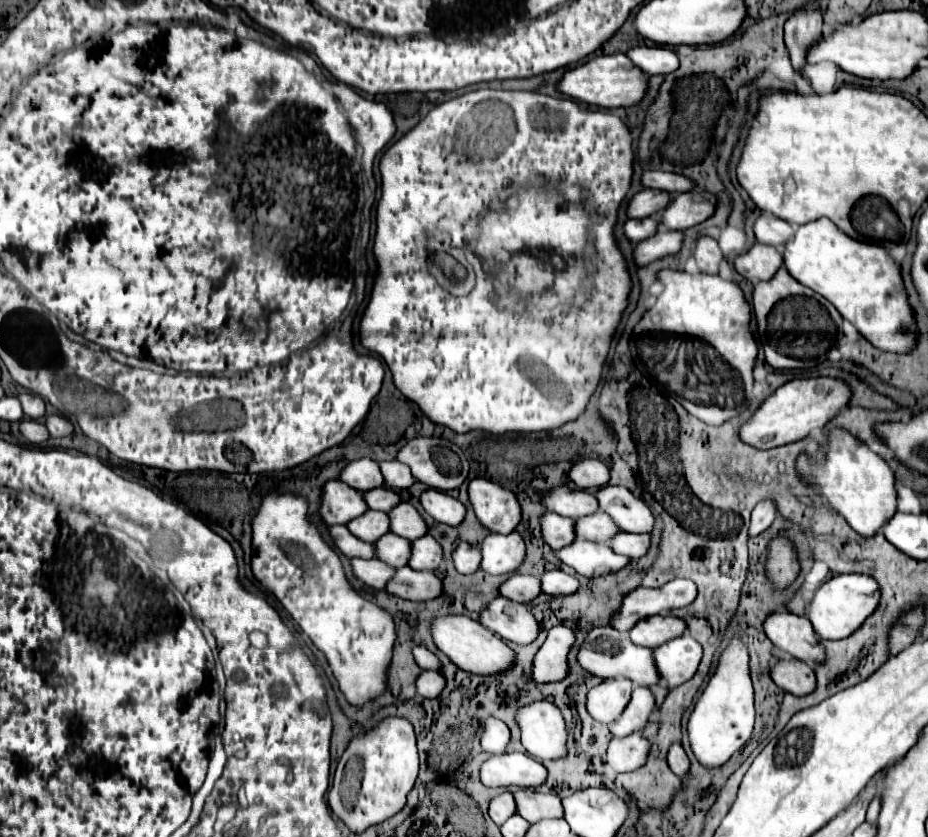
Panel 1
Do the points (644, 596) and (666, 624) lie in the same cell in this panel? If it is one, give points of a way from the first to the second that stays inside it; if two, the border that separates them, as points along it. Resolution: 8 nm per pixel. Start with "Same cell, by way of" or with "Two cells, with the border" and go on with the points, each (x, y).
Two cells, with the border (628, 632), (631, 631), (631, 629), (639, 621), (641, 621), (641, 619), (653, 617), (653, 615), (671, 613)

